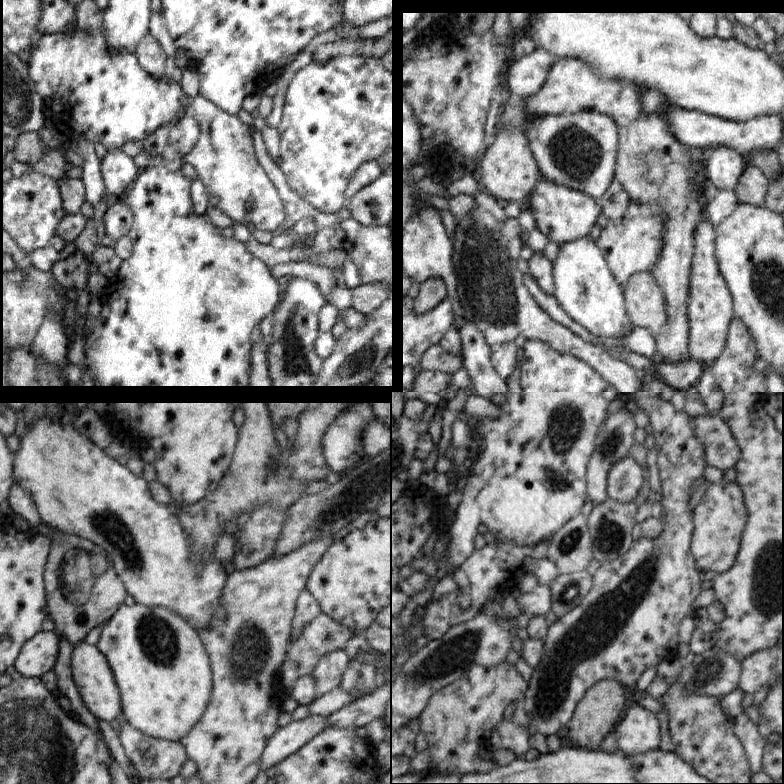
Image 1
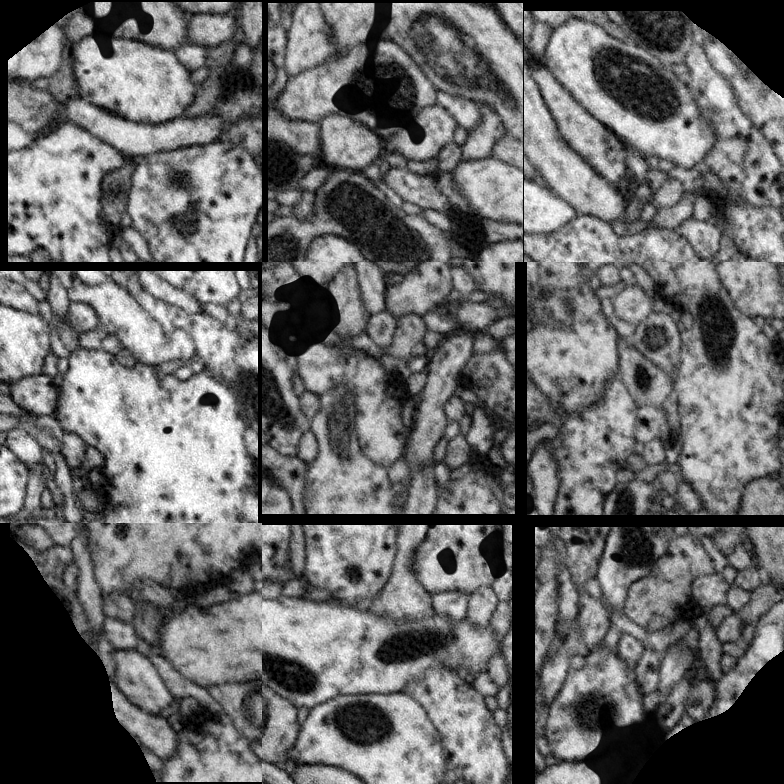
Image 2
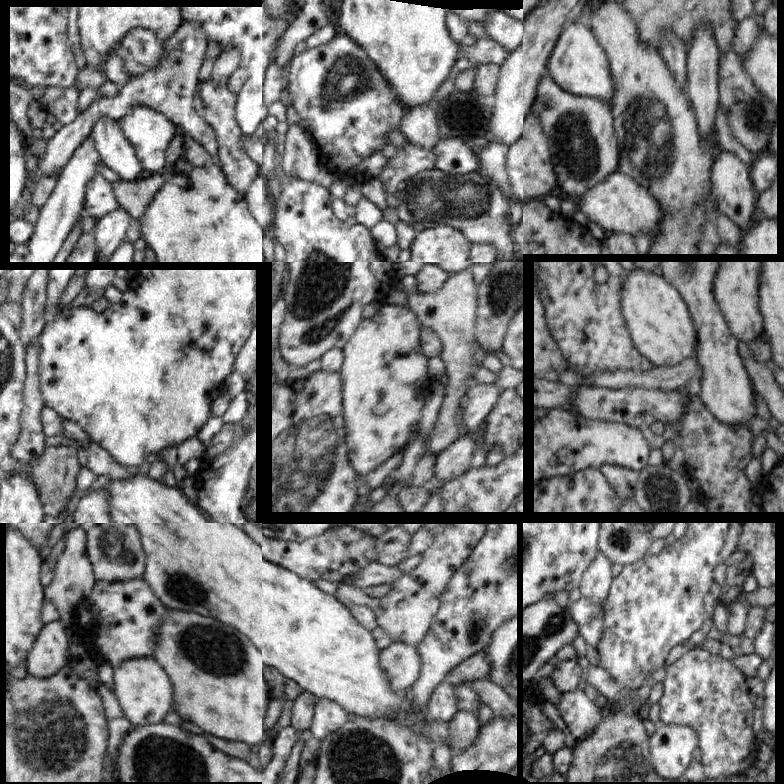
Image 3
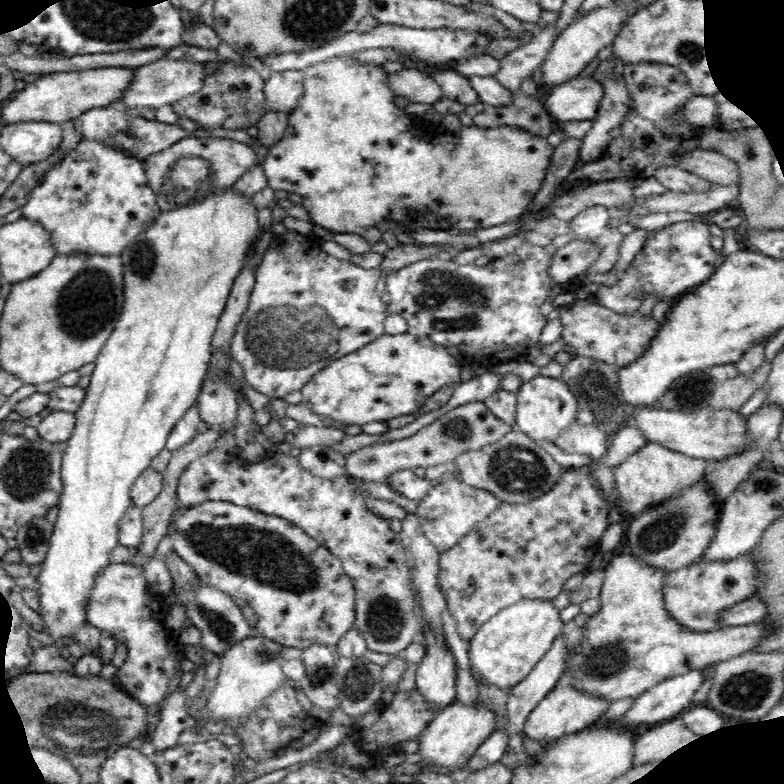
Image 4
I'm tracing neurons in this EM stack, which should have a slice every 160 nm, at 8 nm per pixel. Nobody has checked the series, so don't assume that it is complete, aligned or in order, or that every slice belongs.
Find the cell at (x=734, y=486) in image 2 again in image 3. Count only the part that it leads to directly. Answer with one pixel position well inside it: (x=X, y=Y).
(x=651, y=607)

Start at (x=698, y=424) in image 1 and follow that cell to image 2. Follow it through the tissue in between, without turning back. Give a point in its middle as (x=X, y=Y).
(x=704, y=237)

